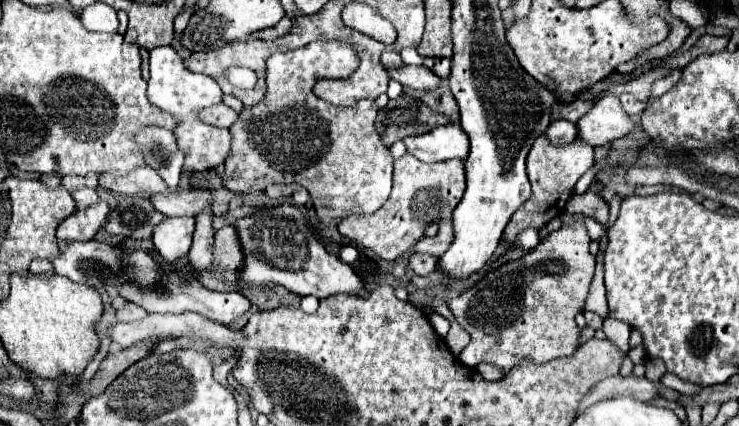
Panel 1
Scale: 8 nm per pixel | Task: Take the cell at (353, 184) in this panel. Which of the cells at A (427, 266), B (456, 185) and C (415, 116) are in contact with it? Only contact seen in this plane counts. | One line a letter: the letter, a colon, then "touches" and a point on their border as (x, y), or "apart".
A: apart
B: touches (376, 209)
C: touches (376, 127)

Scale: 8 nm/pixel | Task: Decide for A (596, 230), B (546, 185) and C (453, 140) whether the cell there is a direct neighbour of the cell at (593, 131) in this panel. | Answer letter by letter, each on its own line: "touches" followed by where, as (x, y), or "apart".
A: apart
B: touches (586, 141)
C: apart

